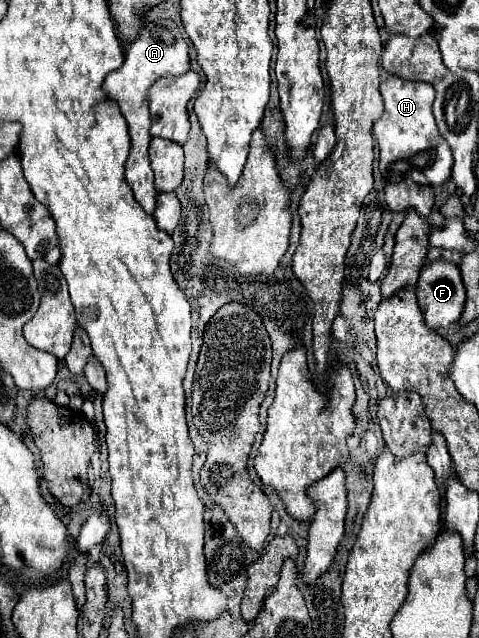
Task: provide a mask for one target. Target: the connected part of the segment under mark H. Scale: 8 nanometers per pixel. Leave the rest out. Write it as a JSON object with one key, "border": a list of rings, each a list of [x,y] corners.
{"border":[[[387,76],[381,82],[381,96],[385,102],[385,112],[383,116],[373,124],[373,136],[379,144],[379,172],[387,182],[401,182],[403,176],[409,176],[417,184],[427,184],[427,186],[439,186],[445,180],[451,178],[453,170],[453,156],[449,146],[445,144],[445,138],[441,138],[431,106],[435,100],[435,88],[425,82],[409,82],[401,80],[399,76]]]}

